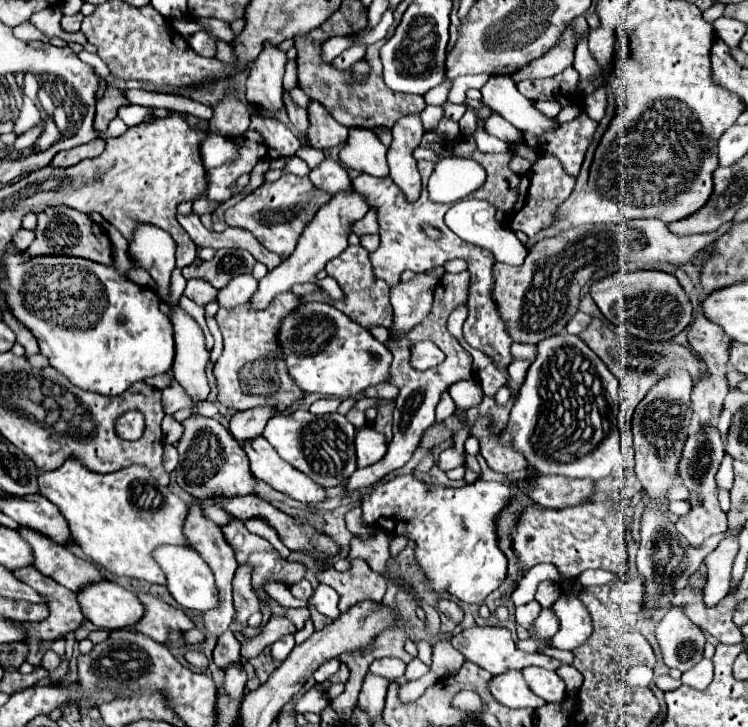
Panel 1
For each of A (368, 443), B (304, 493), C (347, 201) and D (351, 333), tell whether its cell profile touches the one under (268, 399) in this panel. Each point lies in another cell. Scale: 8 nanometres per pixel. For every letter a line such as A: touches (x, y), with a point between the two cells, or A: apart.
A: apart
B: apart
C: touches (269, 302)
D: touches (283, 354)

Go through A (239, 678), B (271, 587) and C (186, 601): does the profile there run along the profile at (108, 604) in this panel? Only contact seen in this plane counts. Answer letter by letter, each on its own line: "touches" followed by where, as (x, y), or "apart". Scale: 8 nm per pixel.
A: apart
B: apart
C: apart

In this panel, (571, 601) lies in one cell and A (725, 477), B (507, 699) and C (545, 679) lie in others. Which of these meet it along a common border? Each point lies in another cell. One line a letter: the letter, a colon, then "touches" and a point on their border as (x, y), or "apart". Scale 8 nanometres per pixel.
A: apart
B: apart
C: apart

